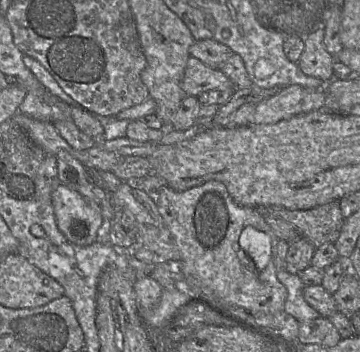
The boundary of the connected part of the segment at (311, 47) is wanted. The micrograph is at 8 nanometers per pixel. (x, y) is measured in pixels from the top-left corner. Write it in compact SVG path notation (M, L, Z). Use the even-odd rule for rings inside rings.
M318 29L305 39L304 51L297 62L302 72L329 83L334 78L333 63L336 60L324 46L325 29Z

